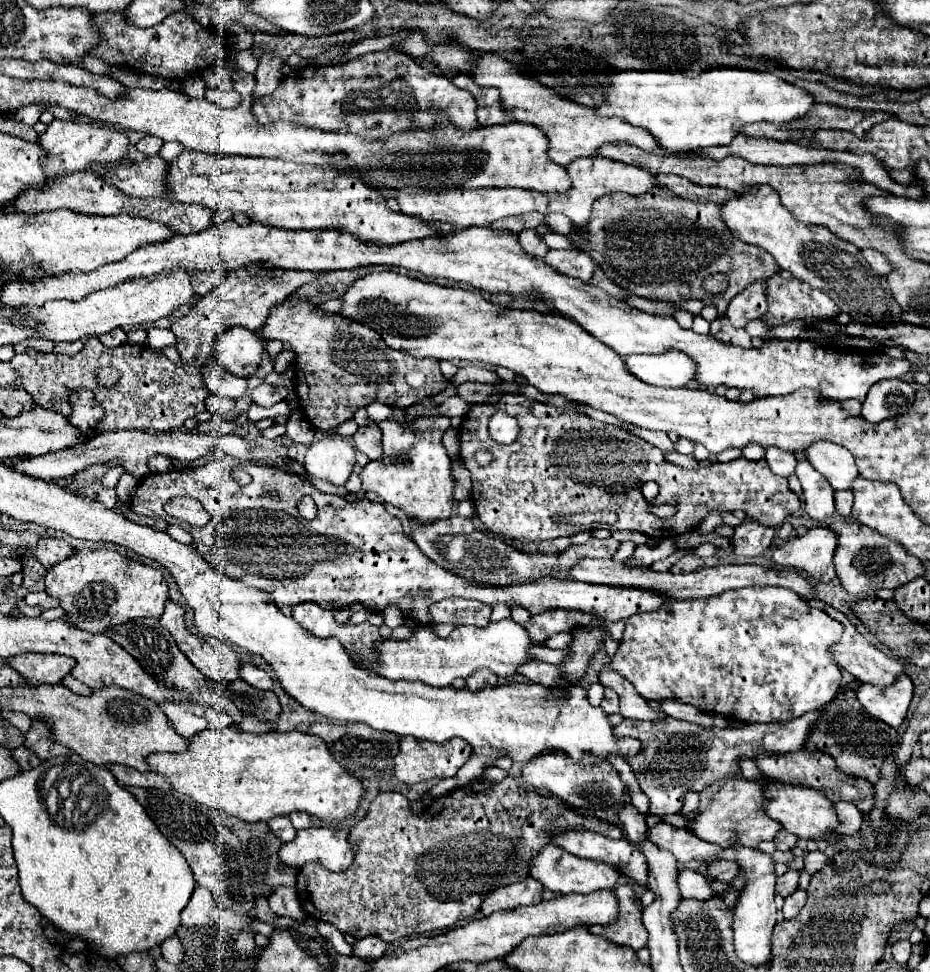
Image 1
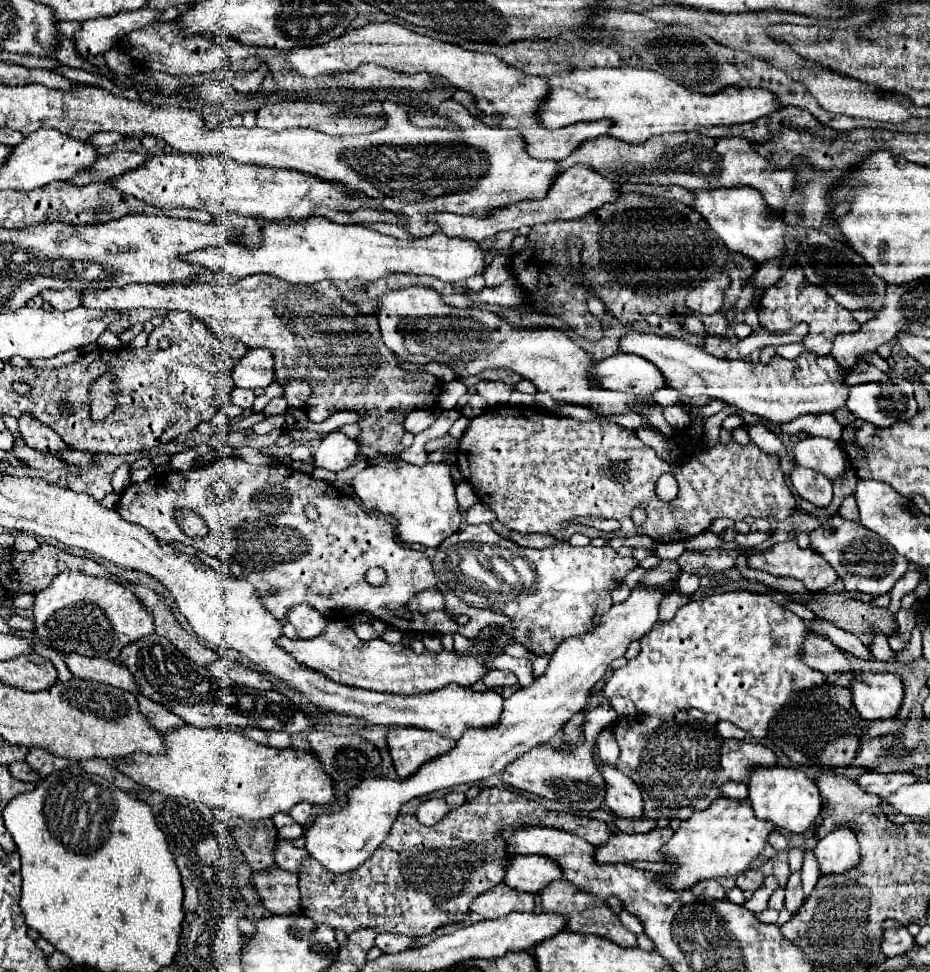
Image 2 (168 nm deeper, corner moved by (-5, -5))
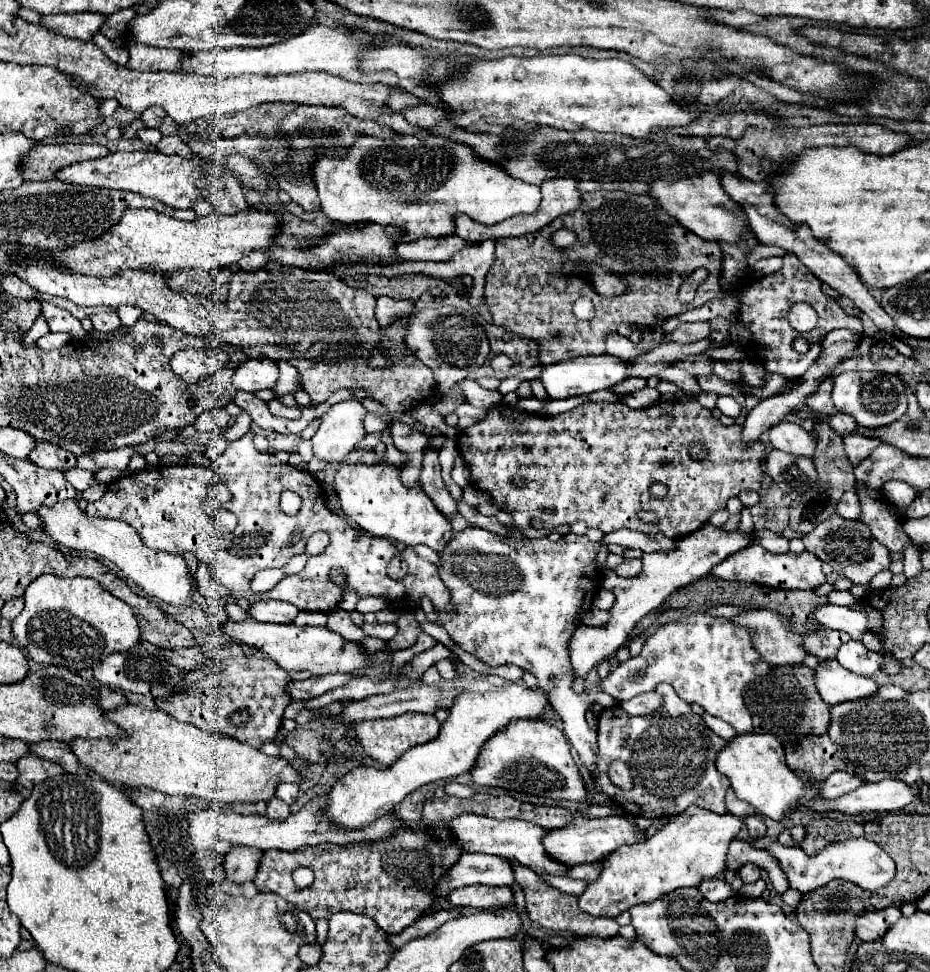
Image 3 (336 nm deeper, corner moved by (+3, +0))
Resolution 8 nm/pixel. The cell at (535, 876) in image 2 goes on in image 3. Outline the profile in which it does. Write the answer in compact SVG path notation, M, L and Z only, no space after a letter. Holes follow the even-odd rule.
M462 853L460 861L450 869L450 875L440 881L440 893L448 895L456 887L466 885L512 885L514 869L506 857L484 853Z

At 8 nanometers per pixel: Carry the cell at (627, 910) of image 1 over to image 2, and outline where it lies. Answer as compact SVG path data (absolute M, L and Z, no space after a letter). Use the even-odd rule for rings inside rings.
M552 882L552 886L544 886L544 890L540 890L540 896L542 896L542 910L554 912L554 914L564 914L564 918L568 918L570 932L596 934L618 946L636 946L636 934L626 930L622 926L620 918L598 896L584 894L576 886L570 886L570 882Z

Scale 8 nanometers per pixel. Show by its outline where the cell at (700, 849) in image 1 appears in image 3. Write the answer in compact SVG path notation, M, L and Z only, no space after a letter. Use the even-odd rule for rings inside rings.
M614 815L606 819L576 819L572 825L556 831L548 831L548 837L544 837L544 847L548 847L548 855L558 859L564 865L580 865L580 863L592 863L598 861L600 857L608 857L612 851L616 851L622 845L638 843L644 841L646 833L638 829L634 823L628 819Z

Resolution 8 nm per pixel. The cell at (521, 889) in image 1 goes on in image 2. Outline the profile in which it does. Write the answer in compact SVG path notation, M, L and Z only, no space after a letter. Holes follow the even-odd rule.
M506 884L494 886L492 890L480 894L472 900L470 906L472 912L478 912L486 920L500 918L510 912L532 912L534 910L534 896L516 892L514 888L508 888Z

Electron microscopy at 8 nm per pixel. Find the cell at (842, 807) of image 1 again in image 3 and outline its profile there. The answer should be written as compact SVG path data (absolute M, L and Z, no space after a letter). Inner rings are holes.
M868 839L832 841L822 851L818 851L814 855L808 855L800 845L784 847L780 843L772 843L768 847L768 851L778 859L780 867L784 869L784 873L790 881L790 887L798 889L800 893L814 891L814 889L830 883L832 879L852 881L866 891L876 891L876 889L884 887L894 877L894 861L890 859L890 855L884 853L874 841L868 841Z

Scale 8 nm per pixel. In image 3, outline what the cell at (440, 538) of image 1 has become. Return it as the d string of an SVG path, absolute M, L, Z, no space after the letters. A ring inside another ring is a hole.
M466 527L456 533L450 543L438 553L440 565L438 575L452 593L452 603L458 607L456 615L438 615L438 623L448 631L450 639L472 653L486 665L518 665L536 675L538 685L548 689L552 697L554 711L564 721L564 733L570 739L572 747L578 751L582 765L590 777L598 777L596 771L596 731L586 723L586 711L592 703L604 707L613 707L617 701L601 692L576 695L572 693L572 673L568 673L568 641L576 627L582 623L582 617L592 609L594 593L600 589L600 567L596 563L600 543L588 541L586 535L568 533L560 539L526 539L522 547L510 547L502 537L480 527Z

